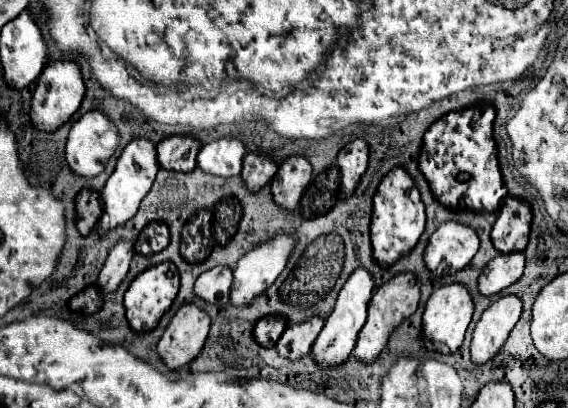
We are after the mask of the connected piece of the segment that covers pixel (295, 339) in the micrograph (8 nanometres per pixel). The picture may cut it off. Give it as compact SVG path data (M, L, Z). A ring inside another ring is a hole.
M312 318L308 322L286 328L276 344L278 354L282 354L282 358L290 358L290 360L304 358L312 350L316 334L322 330L322 326L324 326L322 318Z

